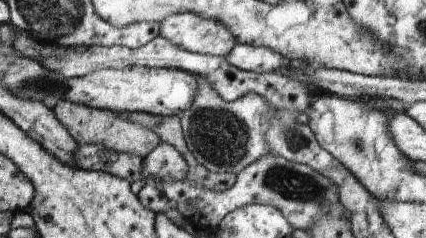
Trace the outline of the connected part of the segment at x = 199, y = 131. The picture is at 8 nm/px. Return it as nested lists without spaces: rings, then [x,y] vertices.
[[[196,77],[196,80],[193,102],[178,118],[185,146],[195,162],[208,172],[237,175],[259,156],[269,153],[263,134],[269,128],[267,120],[271,118],[273,108],[253,92],[243,94],[237,100],[221,100],[205,78]]]

